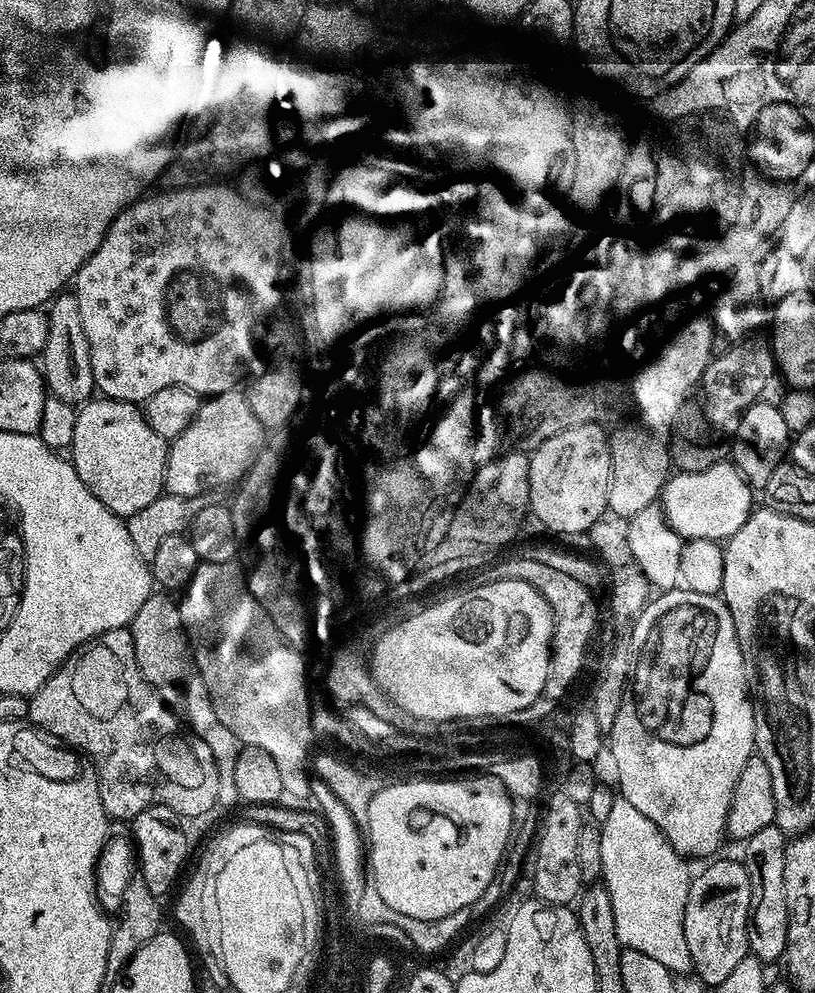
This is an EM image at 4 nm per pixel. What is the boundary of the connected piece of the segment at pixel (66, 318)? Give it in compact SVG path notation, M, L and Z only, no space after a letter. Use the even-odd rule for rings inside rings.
M60 294L47 309L50 334L46 334L46 346L42 353L42 371L47 391L53 397L73 406L93 399L96 392L94 370L90 366L90 342L86 342L86 330L82 330L82 313L78 311L78 298L74 294Z

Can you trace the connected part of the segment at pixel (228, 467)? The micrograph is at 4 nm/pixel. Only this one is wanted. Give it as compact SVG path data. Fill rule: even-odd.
M243 391L220 392L217 396L207 397L201 403L194 422L190 422L190 426L186 426L186 430L182 430L182 434L171 441L164 475L165 493L169 496L202 496L211 493L211 488L224 488L227 484L235 485L243 481L256 461L265 436L266 430L258 418L254 418L254 410L250 410L250 402Z

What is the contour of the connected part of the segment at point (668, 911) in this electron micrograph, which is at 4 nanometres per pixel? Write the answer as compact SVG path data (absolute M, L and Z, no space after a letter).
M622 798L616 799L606 822L599 825L602 844L602 883L610 894L610 906L614 910L614 926L618 930L618 938L624 948L638 950L638 954L646 954L646 958L655 958L662 962L666 970L677 977L692 972L690 950L686 947L684 933L684 911L686 898L692 885L692 876L686 865L685 857L670 846L670 842L635 806L630 806Z

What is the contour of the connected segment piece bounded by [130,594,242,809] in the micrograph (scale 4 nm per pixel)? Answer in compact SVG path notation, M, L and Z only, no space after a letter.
M153 594L142 602L142 610L134 614L130 625L134 654L142 674L150 687L163 698L165 704L180 717L181 721L190 729L206 746L210 746L210 754L214 754L214 762L218 770L218 798L217 805L222 809L232 808L241 803L238 794L238 782L234 782L234 766L238 766L238 754L241 742L214 714L214 706L208 697L206 682L200 677L196 669L193 649L184 623L180 617L179 603L171 595Z

